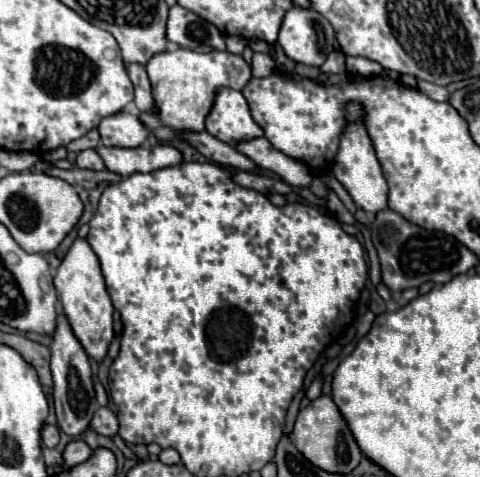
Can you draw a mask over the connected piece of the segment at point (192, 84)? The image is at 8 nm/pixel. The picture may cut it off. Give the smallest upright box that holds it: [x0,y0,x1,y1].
[141,49,253,141]

